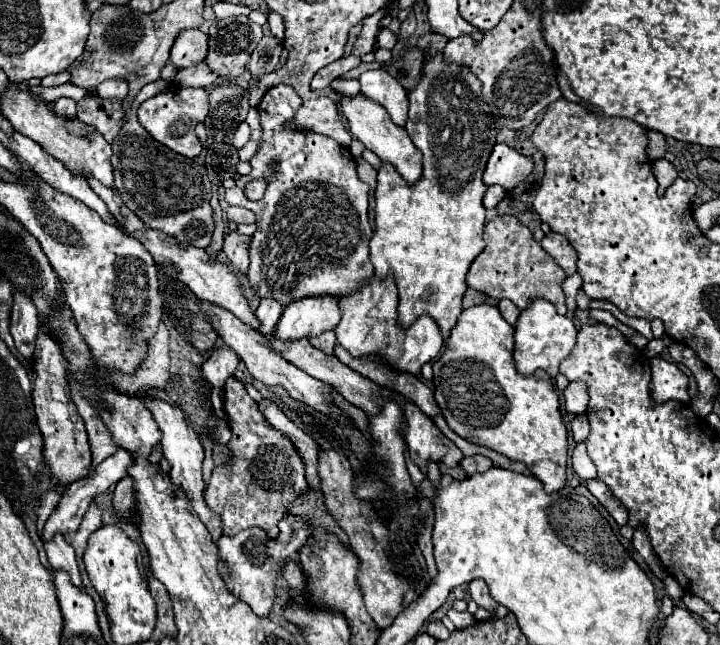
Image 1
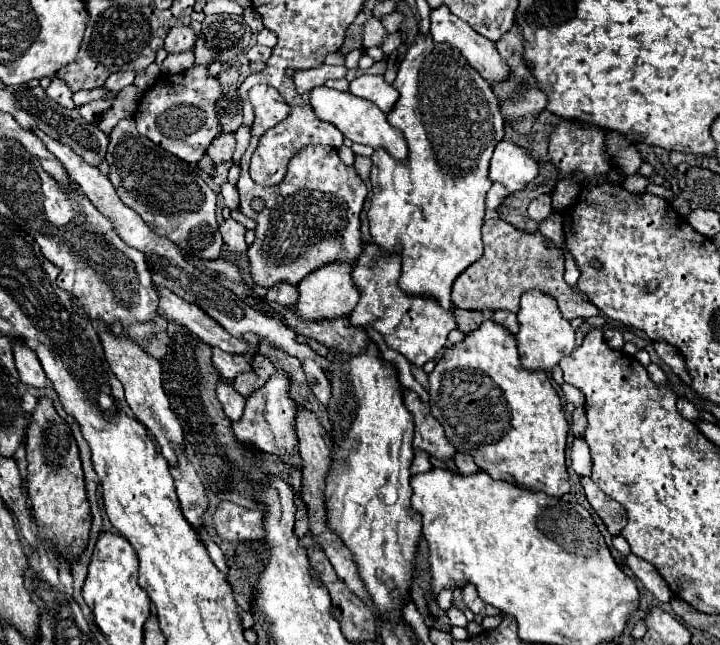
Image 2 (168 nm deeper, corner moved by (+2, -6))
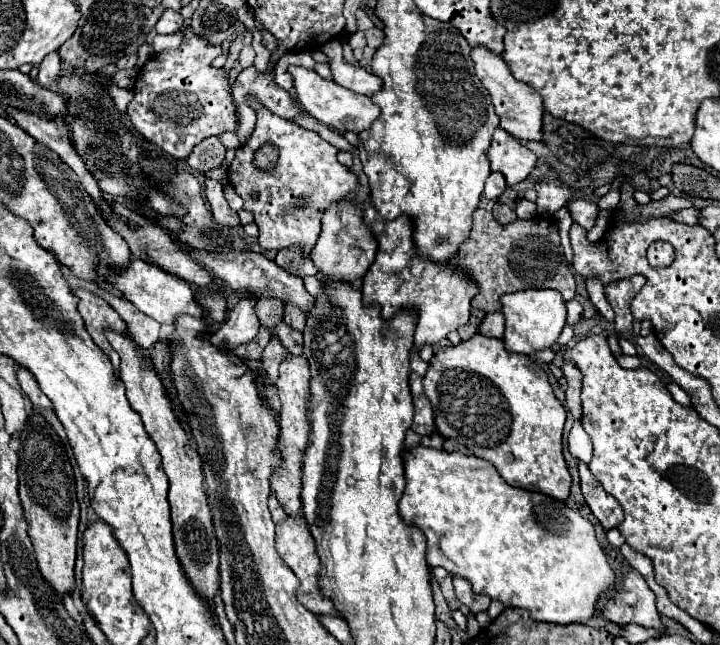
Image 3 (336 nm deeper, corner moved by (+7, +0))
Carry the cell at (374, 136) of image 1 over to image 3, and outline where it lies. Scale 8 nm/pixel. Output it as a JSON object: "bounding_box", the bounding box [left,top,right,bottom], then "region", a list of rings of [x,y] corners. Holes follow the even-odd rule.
{"bounding_box":[288,66,380,132],"region":[[[290,66],[288,70],[292,74],[294,80],[294,90],[296,90],[296,98],[300,102],[300,106],[314,116],[316,120],[320,120],[322,124],[338,130],[338,132],[362,132],[366,128],[370,128],[370,124],[380,116],[378,106],[368,98],[368,96],[360,96],[352,90],[346,90],[344,86],[338,86],[332,80],[320,78],[314,70],[310,68],[302,68],[302,66]]]}

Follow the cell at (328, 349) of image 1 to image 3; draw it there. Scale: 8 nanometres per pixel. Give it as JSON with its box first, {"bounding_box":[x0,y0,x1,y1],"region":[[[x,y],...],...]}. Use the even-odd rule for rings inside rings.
{"bounding_box":[284,304,306,330],"region":[[[284,304],[284,322],[286,324],[290,324],[292,328],[296,328],[296,330],[304,330],[304,320],[306,318],[302,318],[302,310],[298,310],[296,306],[286,306]]]}

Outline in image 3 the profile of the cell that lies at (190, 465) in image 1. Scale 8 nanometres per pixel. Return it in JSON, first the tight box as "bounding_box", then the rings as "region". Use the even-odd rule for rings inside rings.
{"bounding_box":[72,288,126,372],"region":[[[78,288],[78,290],[72,290],[72,294],[76,294],[78,300],[80,300],[80,302],[78,302],[78,312],[80,312],[80,316],[84,318],[84,324],[86,324],[88,334],[90,334],[92,340],[102,348],[102,352],[110,356],[110,360],[112,360],[112,364],[114,364],[114,370],[118,372],[120,358],[118,358],[118,354],[114,352],[114,348],[110,346],[110,342],[106,340],[104,330],[106,330],[106,328],[112,328],[112,330],[116,330],[116,332],[126,334],[126,324],[122,322],[122,318],[118,316],[118,312],[116,312],[106,300],[94,296],[92,292]]]}

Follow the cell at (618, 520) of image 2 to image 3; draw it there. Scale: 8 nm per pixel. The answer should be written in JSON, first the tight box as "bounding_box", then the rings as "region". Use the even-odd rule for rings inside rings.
{"bounding_box":[578,462,624,530],"region":[[[580,462],[578,468],[580,468],[580,478],[582,478],[580,488],[582,488],[582,494],[586,498],[586,504],[592,510],[592,514],[598,518],[598,522],[604,526],[604,530],[616,528],[624,520],[624,512],[622,512],[620,504],[616,502],[614,496],[610,496],[610,494],[606,494],[606,490],[602,490],[600,482],[588,470],[588,464]]]}

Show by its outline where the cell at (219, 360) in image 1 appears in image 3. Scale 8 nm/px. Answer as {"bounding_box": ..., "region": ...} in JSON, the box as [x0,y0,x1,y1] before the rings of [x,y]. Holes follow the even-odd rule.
{"bounding_box":[212,294,260,350],"region":[[[248,294],[230,310],[228,320],[220,326],[220,330],[216,334],[212,334],[212,338],[222,338],[216,344],[226,344],[228,348],[234,350],[236,346],[250,342],[258,334],[260,322],[258,322],[258,316],[254,310],[256,300],[258,298],[250,298],[250,294]]]}

